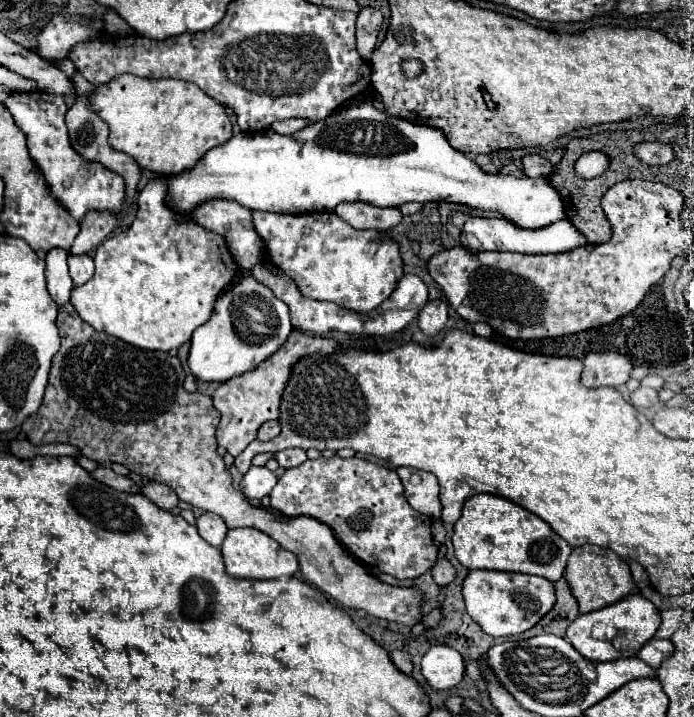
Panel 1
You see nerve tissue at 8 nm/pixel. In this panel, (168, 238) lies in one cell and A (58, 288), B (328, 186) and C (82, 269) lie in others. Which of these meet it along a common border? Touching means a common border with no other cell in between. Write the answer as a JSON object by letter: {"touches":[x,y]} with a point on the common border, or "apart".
{"A":{"touches":[70,293]},"B":{"touches":[178,211]},"C":{"touches":[92,275]}}

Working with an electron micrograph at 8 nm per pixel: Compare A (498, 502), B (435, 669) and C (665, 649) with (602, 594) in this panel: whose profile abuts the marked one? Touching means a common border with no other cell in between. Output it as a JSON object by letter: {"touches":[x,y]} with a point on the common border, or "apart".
{"A":{"touches":[566,562]},"B":"apart","C":"apart"}

